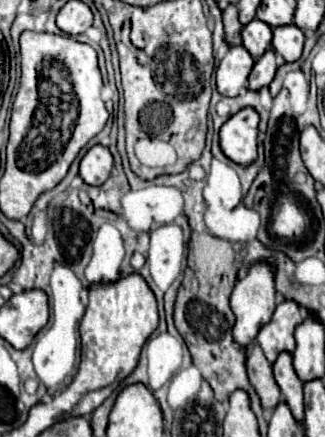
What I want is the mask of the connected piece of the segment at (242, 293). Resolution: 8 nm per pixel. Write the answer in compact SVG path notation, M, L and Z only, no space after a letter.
M254 263L246 277L236 281L236 287L232 291L232 297L230 297L230 307L232 307L232 313L236 317L236 323L232 327L232 335L234 335L234 341L242 347L242 349L248 349L254 345L256 341L256 333L270 321L274 309L276 309L276 289L274 289L274 269L268 265L268 263Z

